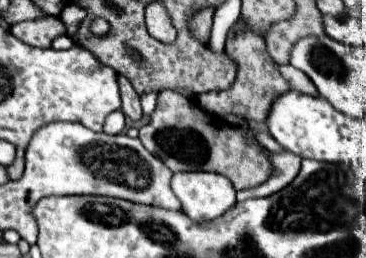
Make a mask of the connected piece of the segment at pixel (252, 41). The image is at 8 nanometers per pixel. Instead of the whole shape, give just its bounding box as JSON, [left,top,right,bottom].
[198,19,290,121]

